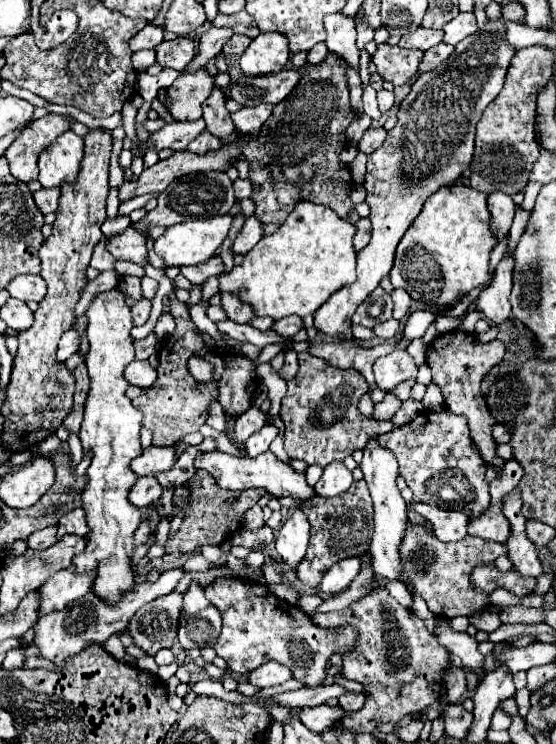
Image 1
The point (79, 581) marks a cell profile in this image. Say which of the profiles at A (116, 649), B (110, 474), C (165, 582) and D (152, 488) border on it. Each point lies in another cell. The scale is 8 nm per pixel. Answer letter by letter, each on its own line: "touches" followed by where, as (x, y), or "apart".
A: apart
B: touches (87, 572)
C: touches (66, 605)
D: apart

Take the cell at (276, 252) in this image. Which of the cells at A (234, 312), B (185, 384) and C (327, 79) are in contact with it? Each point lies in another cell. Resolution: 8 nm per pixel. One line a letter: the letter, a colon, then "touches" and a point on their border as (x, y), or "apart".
A: touches (241, 300)
B: apart
C: touches (313, 203)

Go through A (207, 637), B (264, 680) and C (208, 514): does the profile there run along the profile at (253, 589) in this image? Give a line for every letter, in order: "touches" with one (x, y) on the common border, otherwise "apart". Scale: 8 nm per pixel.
A: touches (218, 612)
B: touches (275, 661)
C: apart

